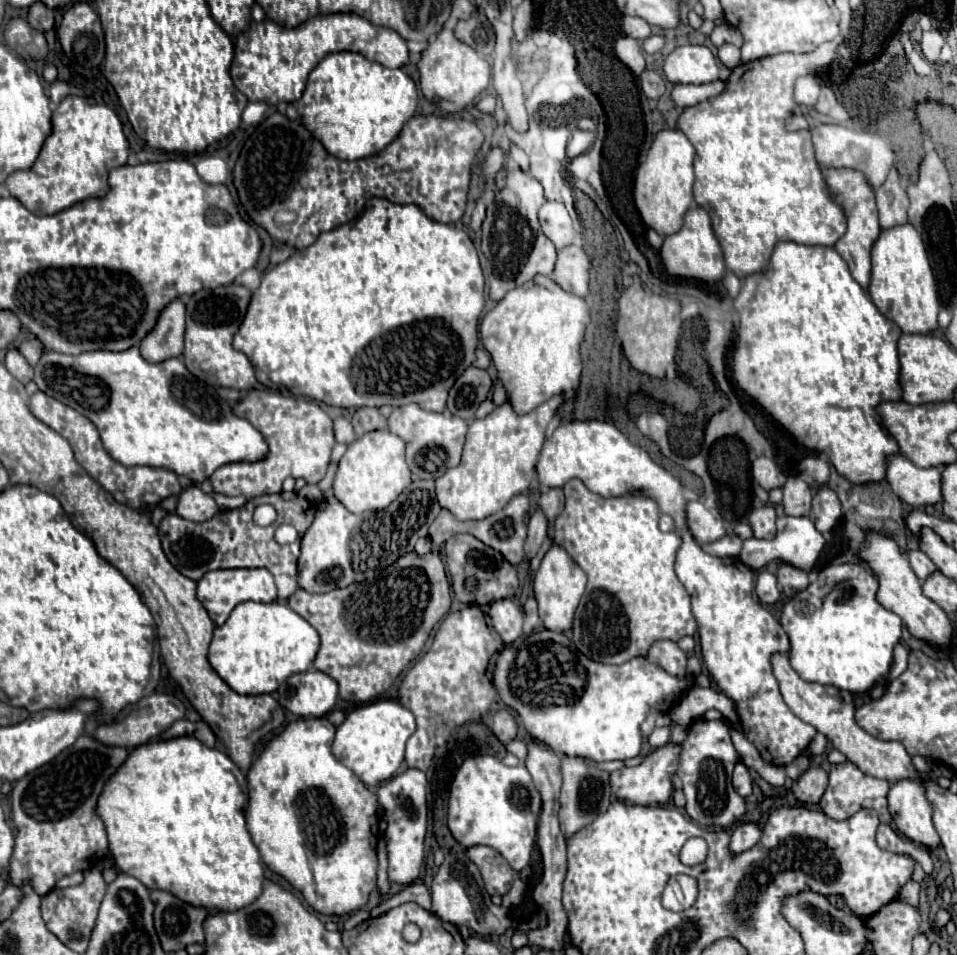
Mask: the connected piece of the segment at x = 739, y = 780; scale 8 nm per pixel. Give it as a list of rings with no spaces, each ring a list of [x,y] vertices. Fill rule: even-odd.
[[[738,763],[738,765],[736,765],[732,783],[734,783],[734,789],[736,789],[736,793],[738,793],[738,795],[748,797],[748,795],[752,793],[752,779],[750,779],[750,771],[748,771],[748,767],[746,767],[744,763]]]

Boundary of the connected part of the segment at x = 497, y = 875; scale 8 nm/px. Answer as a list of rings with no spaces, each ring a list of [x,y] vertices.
[[[470,847],[468,857],[482,873],[486,891],[490,895],[504,895],[514,879],[514,871],[508,861],[492,847]]]

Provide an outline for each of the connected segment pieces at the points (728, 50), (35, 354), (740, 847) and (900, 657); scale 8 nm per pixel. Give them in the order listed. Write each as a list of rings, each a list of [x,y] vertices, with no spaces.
[[[722,45],[722,47],[718,49],[718,59],[722,61],[722,65],[726,65],[726,67],[730,67],[730,69],[742,63],[742,59],[740,59],[740,49],[734,49],[732,45]]]
[[[26,339],[26,341],[20,343],[18,351],[20,351],[20,353],[26,357],[26,361],[34,367],[34,365],[38,363],[40,355],[42,355],[42,343],[40,343],[38,339]]]
[[[740,823],[734,831],[732,831],[732,841],[730,841],[730,849],[734,853],[742,853],[750,847],[754,847],[760,841],[760,827],[756,823]]]
[[[897,644],[894,648],[894,662],[892,669],[887,677],[886,682],[900,676],[908,665],[908,650],[901,644]]]

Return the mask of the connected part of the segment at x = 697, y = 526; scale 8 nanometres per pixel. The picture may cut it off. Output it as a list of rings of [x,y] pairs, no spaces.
[[[690,501],[686,509],[686,519],[688,519],[688,529],[694,535],[694,539],[704,545],[718,541],[726,535],[722,515],[718,509],[706,509],[700,501]]]

